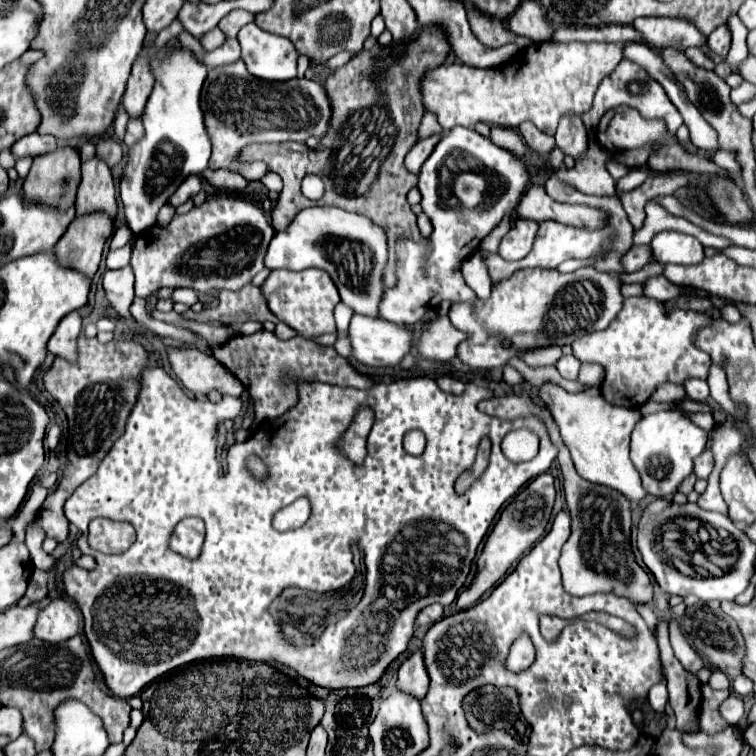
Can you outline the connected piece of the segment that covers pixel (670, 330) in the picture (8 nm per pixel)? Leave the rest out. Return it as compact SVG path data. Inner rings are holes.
M628 297L624 299L624 307L620 311L620 315L608 325L608 329L604 331L594 331L588 333L580 339L576 339L576 343L572 343L574 355L580 357L582 361L590 361L590 363L600 363L606 369L606 379L602 383L602 395L608 403L614 405L624 405L624 407L640 407L642 403L646 403L646 399L650 397L650 393L660 385L660 383L682 383L690 377L698 377L698 379L706 379L708 377L708 367L710 367L710 355L700 351L696 347L696 335L702 327L710 325L710 315L706 313L698 313L698 311L684 311L684 309L672 309L666 311L662 301L650 299L650 297Z

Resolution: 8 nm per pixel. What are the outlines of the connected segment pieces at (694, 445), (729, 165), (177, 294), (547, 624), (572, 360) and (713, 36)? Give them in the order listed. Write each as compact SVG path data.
M668 409L640 417L640 421L632 431L632 439L634 439L632 461L642 475L644 489L652 497L672 501L678 485L692 473L694 459L704 451L708 435L704 429L694 425L690 417L686 417L684 413Z
M718 151L716 155L712 155L712 161L714 161L718 167L722 167L722 169L728 169L728 171L732 171L732 173L742 173L742 167L738 165L736 155L732 155L732 153Z
M176 289L176 291L172 293L172 301L192 307L192 305L198 301L198 295L196 295L194 291L188 291L188 289Z
M540 615L540 631L542 631L542 635L544 635L546 641L554 641L566 625L568 625L568 621L564 621L560 617Z
M568 355L568 357L562 357L560 363L556 363L556 369L560 371L560 375L564 379L572 379L576 381L578 379L578 373L580 373L580 359L576 359L574 355Z
M726 25L716 27L716 31L712 31L708 35L708 47L710 47L712 53L716 53L720 57L728 55L728 51L730 51L730 35L728 35L728 27Z

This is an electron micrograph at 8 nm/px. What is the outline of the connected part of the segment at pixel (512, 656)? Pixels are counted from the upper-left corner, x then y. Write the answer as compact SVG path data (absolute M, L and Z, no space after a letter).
M520 637L512 647L506 657L506 669L512 673L520 673L526 667L530 667L534 661L534 645L528 637Z

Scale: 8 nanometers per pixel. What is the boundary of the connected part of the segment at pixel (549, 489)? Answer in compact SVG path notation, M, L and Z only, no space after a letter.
M544 473L542 477L536 477L534 481L530 481L516 497L510 505L506 505L506 509L502 511L498 523L494 525L492 533L486 539L484 551L478 559L478 573L476 579L472 581L472 585L468 589L464 589L460 593L458 599L464 599L464 605L474 605L486 591L490 591L508 571L510 567L528 551L536 545L536 541L544 535L546 525L550 521L552 515L552 507L554 507L554 499L556 499L556 487L554 487L554 477L550 473Z

